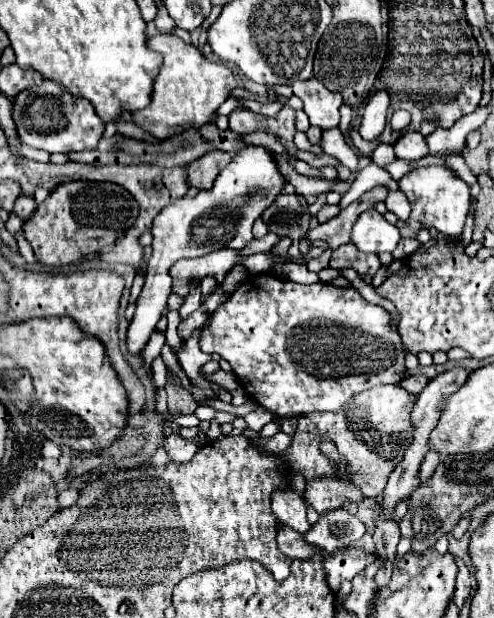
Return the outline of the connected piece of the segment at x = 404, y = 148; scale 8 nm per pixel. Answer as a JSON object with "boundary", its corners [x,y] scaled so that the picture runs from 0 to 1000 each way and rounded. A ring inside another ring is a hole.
{"boundary":[[[826,212],[798,231],[798,244],[802,244],[802,254],[818,257],[818,261],[846,261],[846,257],[870,251],[858,218],[826,215]]]}

